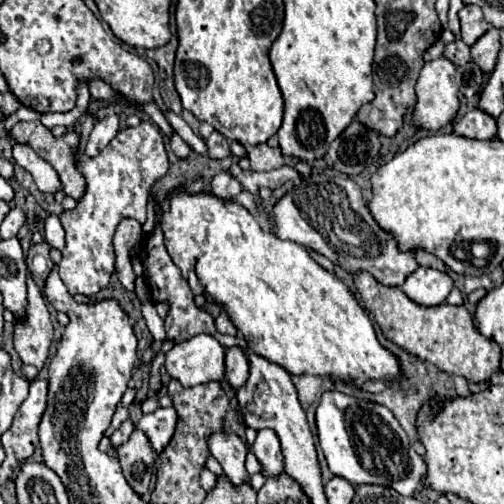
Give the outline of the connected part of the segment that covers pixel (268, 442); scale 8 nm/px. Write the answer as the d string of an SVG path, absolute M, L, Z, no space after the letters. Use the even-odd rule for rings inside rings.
M260 429L256 441L252 443L252 451L258 457L258 461L264 467L266 477L280 475L284 471L284 457L282 457L282 447L276 431L272 429Z

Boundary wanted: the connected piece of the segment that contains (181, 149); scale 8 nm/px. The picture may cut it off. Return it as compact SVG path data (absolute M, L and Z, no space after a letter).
M174 135L174 137L170 139L170 147L172 147L174 155L176 155L176 157L180 157L180 159L188 159L188 157L192 155L190 145L188 145L186 141L182 141L178 135Z

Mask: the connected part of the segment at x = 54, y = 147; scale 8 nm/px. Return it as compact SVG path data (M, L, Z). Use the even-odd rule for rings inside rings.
M20 121L12 129L12 139L28 143L44 161L48 161L60 175L64 193L76 201L84 197L86 181L76 163L76 149L80 135L68 129L62 137L54 137L40 121Z

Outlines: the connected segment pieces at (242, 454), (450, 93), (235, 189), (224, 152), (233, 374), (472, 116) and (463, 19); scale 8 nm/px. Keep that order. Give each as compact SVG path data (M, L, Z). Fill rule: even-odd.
M226 429L210 433L208 435L208 449L218 459L224 473L228 475L228 479L234 485L240 485L248 479L248 473L244 467L248 447L236 433L226 431Z
M446 57L422 67L416 83L418 103L414 107L414 121L418 127L436 131L454 119L460 107L454 73L456 65Z
M220 171L214 175L214 179L210 181L210 191L222 199L222 201L234 201L236 195L242 191L242 185L226 171Z
M214 131L206 141L206 147L208 147L208 157L210 159L224 159L230 155L230 141L220 135L218 131Z
M230 347L226 349L226 383L232 387L232 389L240 389L246 379L248 379L248 359L246 355L242 353L240 347Z
M474 109L474 111L468 111L464 117L456 119L452 123L452 129L456 135L478 139L478 141L488 141L496 137L496 119L486 115L480 109Z
M464 5L458 13L460 25L462 25L462 41L466 45L474 45L478 37L482 37L488 31L488 23L482 17L480 7L476 5Z

